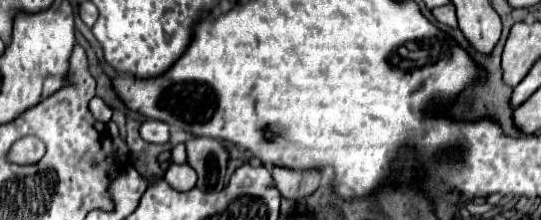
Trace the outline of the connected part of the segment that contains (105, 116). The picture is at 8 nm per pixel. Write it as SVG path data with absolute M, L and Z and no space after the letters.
M98 96L90 100L90 112L94 114L94 118L100 120L100 122L110 122L110 118L112 118L113 115L113 110L110 110L110 108L104 104L104 100L100 100Z

